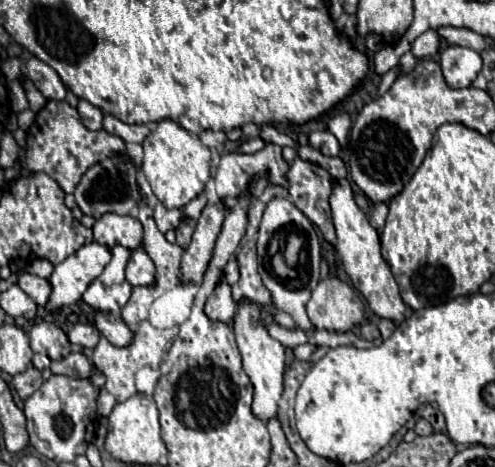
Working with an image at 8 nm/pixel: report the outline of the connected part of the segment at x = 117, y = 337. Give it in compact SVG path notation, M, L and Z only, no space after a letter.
M93 312L93 326L115 346L127 346L133 338L133 332L127 328L123 318L111 312Z

